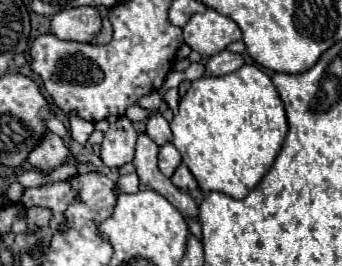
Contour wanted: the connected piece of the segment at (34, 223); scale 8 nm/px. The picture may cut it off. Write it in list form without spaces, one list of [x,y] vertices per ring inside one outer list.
[[[29,207],[27,209],[27,231],[37,231],[41,227],[47,227],[53,213],[47,207]]]

